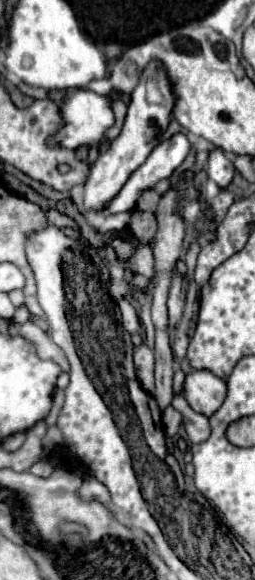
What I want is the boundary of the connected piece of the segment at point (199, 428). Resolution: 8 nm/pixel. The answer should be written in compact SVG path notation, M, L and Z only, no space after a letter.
M176 395L174 401L172 401L172 405L182 413L182 417L184 417L182 425L184 425L184 431L186 431L186 435L188 435L188 439L192 443L200 443L202 439L208 439L210 437L210 423L208 423L208 417L206 415L196 413L186 403L186 399L182 395Z

